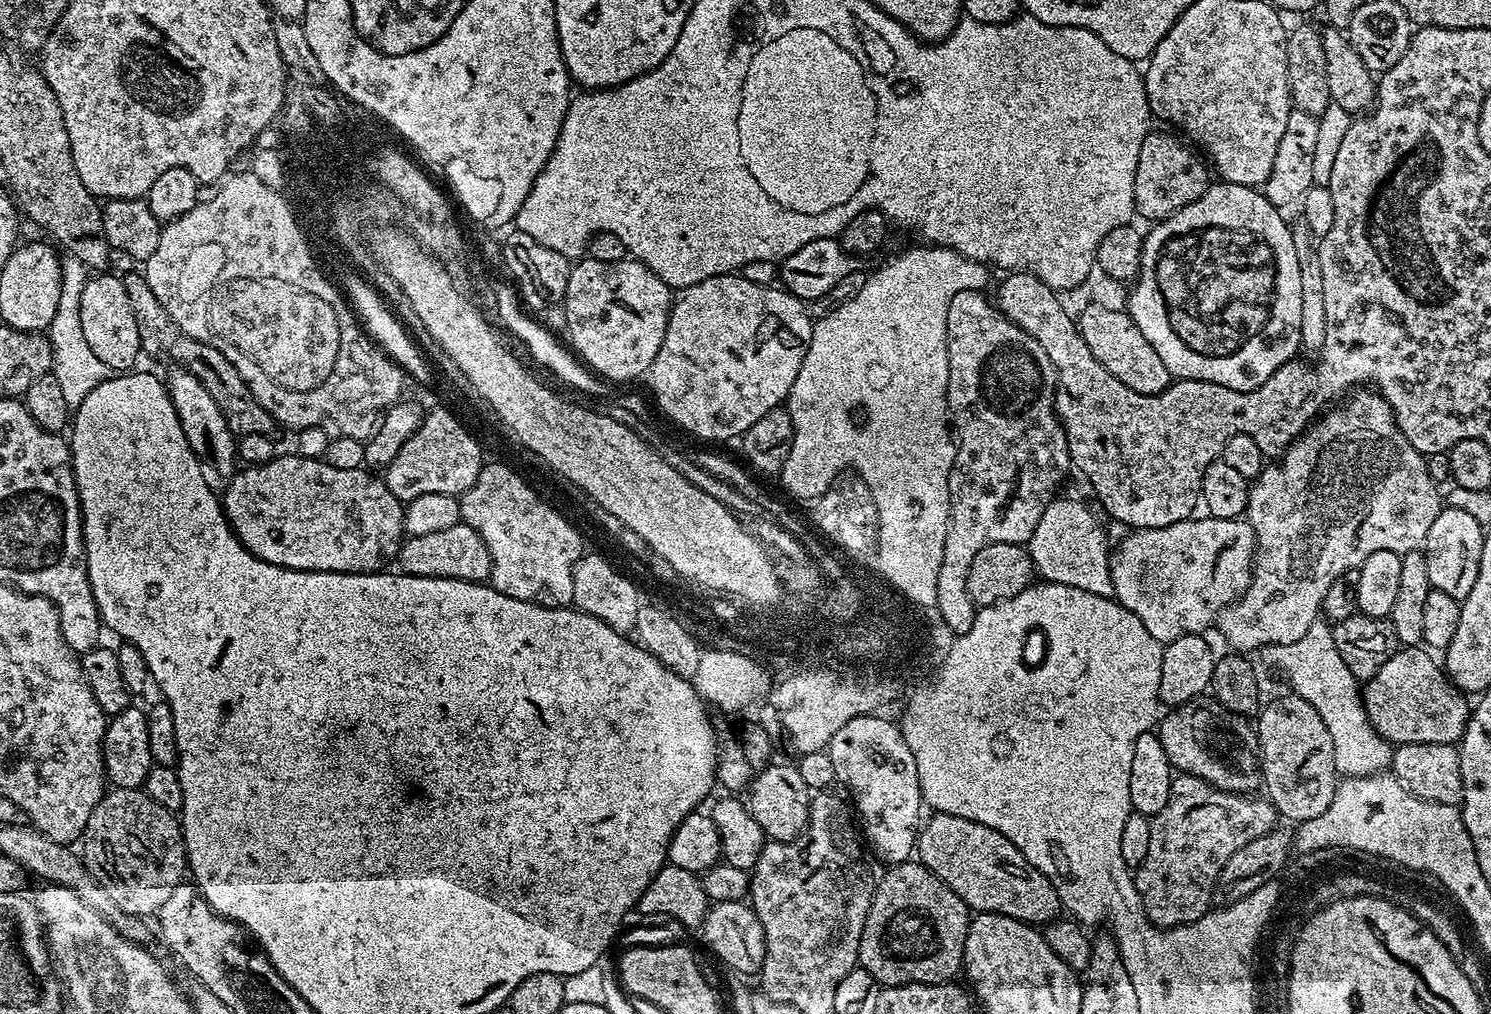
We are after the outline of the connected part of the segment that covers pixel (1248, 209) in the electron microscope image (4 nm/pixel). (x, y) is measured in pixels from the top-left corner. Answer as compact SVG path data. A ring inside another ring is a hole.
M1223 182L1209 183L1207 190L1194 202L1182 206L1174 214L1167 216L1165 220L1157 220L1147 229L1142 250L1142 262L1140 263L1140 275L1131 285L1132 293L1128 296L1126 311L1128 317L1142 330L1146 342L1154 346L1158 358L1166 365L1166 370L1176 380L1201 380L1202 382L1214 382L1218 386L1226 386L1230 390L1249 392L1274 370L1278 370L1287 360L1293 359L1301 351L1300 331L1302 330L1302 278L1298 271L1298 258L1294 254L1294 238L1289 221L1284 221L1285 213L1276 208L1264 196L1263 191L1237 184L1225 184Z

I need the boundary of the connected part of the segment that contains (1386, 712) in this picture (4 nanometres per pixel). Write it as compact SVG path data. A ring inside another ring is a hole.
M1404 646L1393 654L1390 662L1374 674L1362 688L1364 709L1374 726L1374 730L1383 740L1393 746L1413 744L1414 742L1438 742L1439 744L1456 744L1468 725L1470 700L1448 679L1443 667L1432 661L1433 653L1420 646Z

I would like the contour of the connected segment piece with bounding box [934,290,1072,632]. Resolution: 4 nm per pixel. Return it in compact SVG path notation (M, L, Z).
M962 290L962 294L954 294L946 314L950 362L948 415L956 445L948 475L948 529L934 607L957 632L968 631L978 611L966 590L968 567L974 562L974 554L988 544L1028 541L1048 504L1057 495L1056 487L1070 472L1072 462L1063 423L1056 417L1056 371L1050 358L1046 358L1046 350L1042 350L1026 330L1005 318L995 303L982 293Z

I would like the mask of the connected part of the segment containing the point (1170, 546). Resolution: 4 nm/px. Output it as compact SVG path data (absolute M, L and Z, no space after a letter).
M1201 515L1201 520L1197 518L1189 518L1182 522L1174 522L1165 528L1138 528L1129 531L1128 537L1121 542L1120 545L1111 549L1108 557L1108 566L1110 568L1110 578L1114 586L1114 598L1126 610L1130 610L1130 614L1134 614L1138 618L1138 622L1142 622L1142 626L1146 626L1146 630L1150 630L1150 635L1162 645L1168 644L1171 640L1177 640L1183 636L1195 636L1197 634L1207 633L1207 628L1217 623L1220 618L1220 611L1223 608L1231 606L1235 600L1239 600L1243 596L1244 591L1252 585L1252 573L1254 571L1254 561L1256 558L1256 532L1252 529L1252 525L1247 519L1237 518L1235 520L1227 520L1226 518L1214 518L1213 516Z

